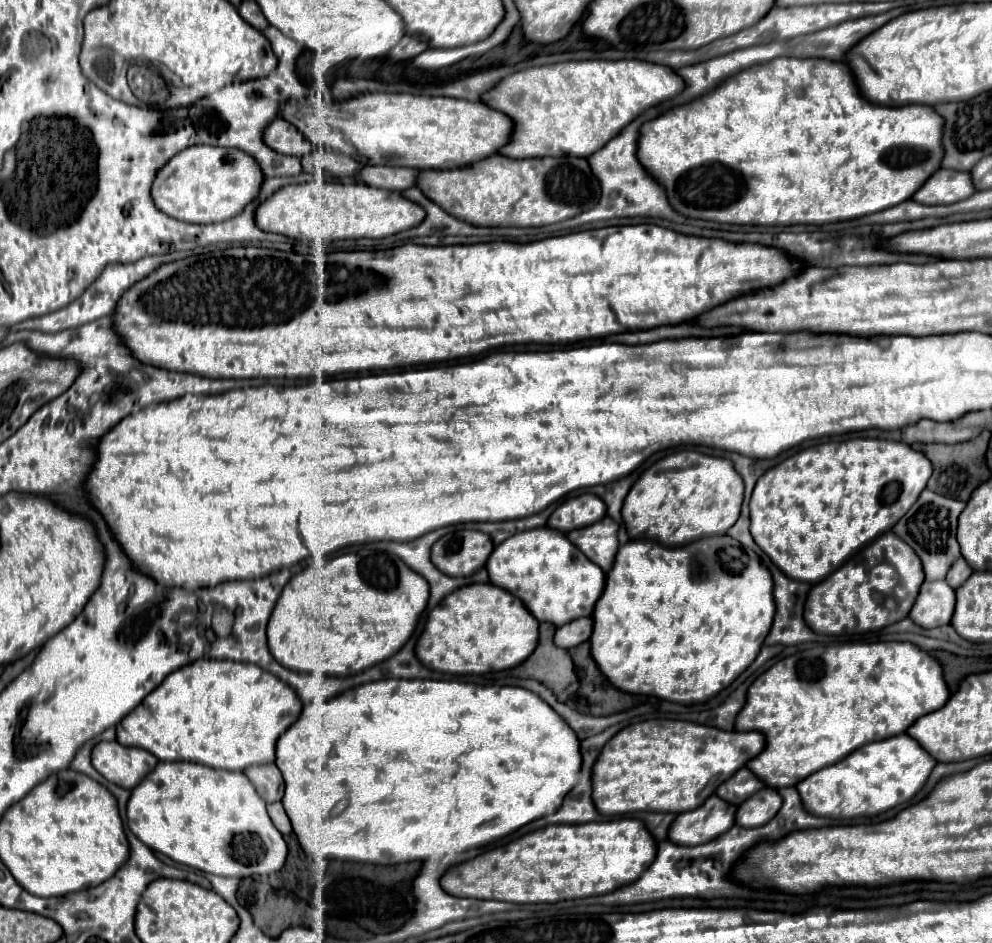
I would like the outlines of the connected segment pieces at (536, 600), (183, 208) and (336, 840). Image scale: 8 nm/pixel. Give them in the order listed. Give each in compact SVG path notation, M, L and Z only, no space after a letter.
M535 528L519 532L501 542L487 560L491 584L513 592L525 608L539 620L555 626L581 616L591 616L605 586L605 572L597 568L579 548L553 528Z
M189 146L157 172L151 186L151 198L167 216L188 223L213 224L241 212L257 196L261 182L263 172L245 152L221 146Z
M377 680L359 684L337 694L331 700L313 700L303 706L299 720L283 732L275 746L275 764L285 780L283 808L291 820L293 832L301 848L311 856L323 856L333 860L363 862L363 864L401 864L411 860L455 856L461 850L487 846L517 828L547 816L561 804L565 792L573 788L577 772L581 770L579 740L567 722L537 694L515 686L477 686L457 680Z

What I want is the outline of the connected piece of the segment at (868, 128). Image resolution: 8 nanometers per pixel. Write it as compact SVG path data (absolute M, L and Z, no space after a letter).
M781 56L777 60L757 64L735 76L729 76L729 80L723 80L717 88L713 88L713 92L707 92L705 96L691 100L689 104L669 108L661 116L645 122L639 130L637 158L641 166L663 186L671 208L687 218L711 220L721 224L753 224L753 226L827 224L873 214L909 200L923 186L923 182L941 166L941 116L937 116L937 112L933 112L931 106L921 104L887 108L867 102L859 94L855 80L843 62Z

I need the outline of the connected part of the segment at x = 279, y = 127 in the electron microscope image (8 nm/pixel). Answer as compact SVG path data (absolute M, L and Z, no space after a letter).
M275 118L265 128L263 142L279 154L297 156L297 158L303 158L305 154L315 150L313 144L309 144L309 140L305 140L305 136L297 128L291 128L291 124L281 120L281 118Z

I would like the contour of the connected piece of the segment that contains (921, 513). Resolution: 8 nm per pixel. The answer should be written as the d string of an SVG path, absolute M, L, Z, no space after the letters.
M925 488L919 500L911 506L911 510L893 526L893 534L905 540L915 550L915 554L921 558L925 580L943 580L951 564L957 558L961 558L955 534L957 534L957 518L963 508L965 504L961 504L961 500L937 496L935 492Z

